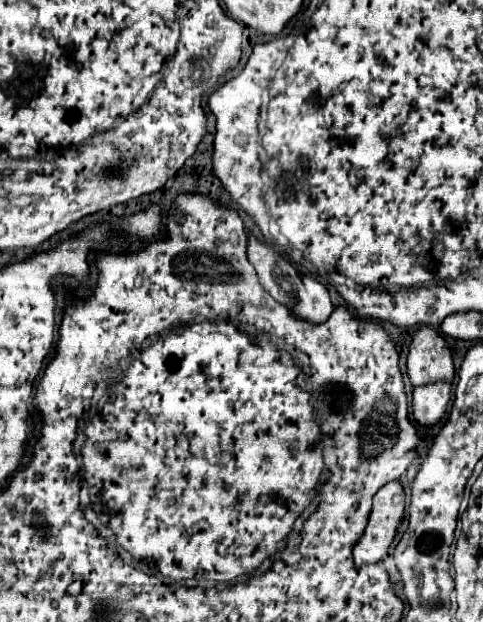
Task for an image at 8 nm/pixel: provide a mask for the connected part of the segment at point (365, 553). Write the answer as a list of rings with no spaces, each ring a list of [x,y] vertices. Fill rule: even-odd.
[[[400,480],[388,482],[374,494],[368,526],[360,542],[354,546],[354,562],[358,568],[388,556],[388,548],[396,536],[400,522],[404,520],[404,508],[406,500]]]

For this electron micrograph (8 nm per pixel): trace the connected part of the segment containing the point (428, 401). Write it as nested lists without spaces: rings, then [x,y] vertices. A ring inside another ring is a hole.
[[[432,382],[430,386],[416,386],[412,398],[412,412],[420,424],[436,424],[446,412],[452,386],[448,382]]]

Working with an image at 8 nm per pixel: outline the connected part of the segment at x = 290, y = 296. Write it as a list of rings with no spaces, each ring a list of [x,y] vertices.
[[[248,232],[248,258],[252,262],[252,266],[258,272],[258,278],[262,282],[262,286],[284,306],[288,306],[298,318],[310,320],[310,322],[324,322],[330,312],[332,312],[332,302],[330,302],[330,294],[328,290],[314,278],[300,274],[294,266],[290,266],[290,260],[278,252],[274,246],[268,246],[264,242],[260,242],[252,232]]]

